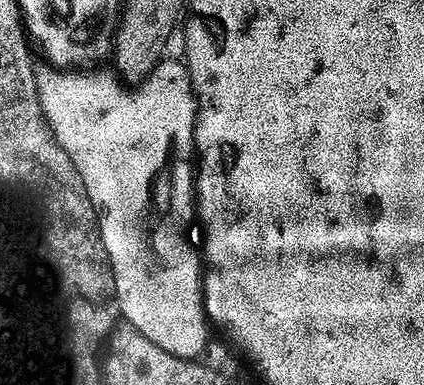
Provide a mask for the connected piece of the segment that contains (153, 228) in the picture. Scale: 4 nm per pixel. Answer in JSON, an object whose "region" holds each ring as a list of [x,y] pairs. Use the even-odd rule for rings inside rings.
{"region":[[[160,60],[158,64],[155,65],[151,69],[151,73],[147,75],[141,82],[138,83],[134,88],[129,88],[133,90],[126,90],[125,87],[122,86],[124,83],[120,81],[118,77],[114,73],[111,74],[65,74],[69,72],[64,72],[62,69],[59,68],[51,68],[51,71],[48,74],[40,73],[38,75],[37,81],[39,83],[39,103],[41,104],[41,108],[43,109],[43,116],[47,120],[48,126],[51,127],[51,135],[55,137],[57,140],[57,144],[60,146],[63,151],[69,156],[69,160],[73,160],[73,164],[77,169],[79,169],[79,175],[81,176],[81,180],[83,181],[83,187],[85,188],[85,192],[89,196],[89,200],[91,201],[92,206],[95,208],[95,217],[97,219],[97,225],[99,228],[99,238],[103,241],[103,250],[107,254],[107,260],[111,264],[111,275],[113,276],[113,280],[115,281],[115,300],[117,303],[117,310],[118,313],[121,315],[122,321],[128,322],[128,324],[132,325],[133,328],[137,330],[137,332],[145,335],[149,340],[153,342],[153,344],[159,346],[167,353],[172,353],[175,357],[181,357],[185,359],[198,359],[200,357],[199,353],[202,352],[203,349],[207,346],[207,326],[209,327],[209,319],[205,313],[205,307],[203,304],[203,283],[201,281],[201,254],[198,249],[191,250],[191,246],[187,243],[187,238],[183,235],[183,229],[187,226],[187,221],[190,218],[193,218],[193,215],[196,213],[197,206],[196,203],[193,201],[192,194],[193,194],[193,182],[192,179],[189,177],[187,178],[187,161],[192,161],[193,158],[193,147],[195,144],[195,116],[197,113],[197,103],[195,100],[195,93],[191,91],[191,78],[187,75],[187,68],[186,65],[182,61],[179,62],[167,62],[168,60]],[[167,162],[171,165],[171,170],[167,170],[163,174],[164,182],[163,182],[163,202],[159,202],[159,173],[162,172],[163,169],[166,168]]]}

